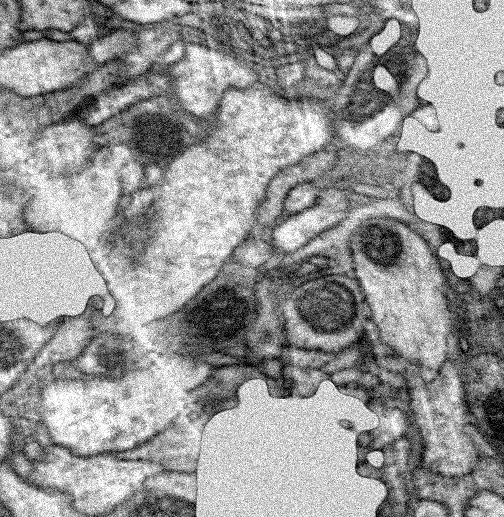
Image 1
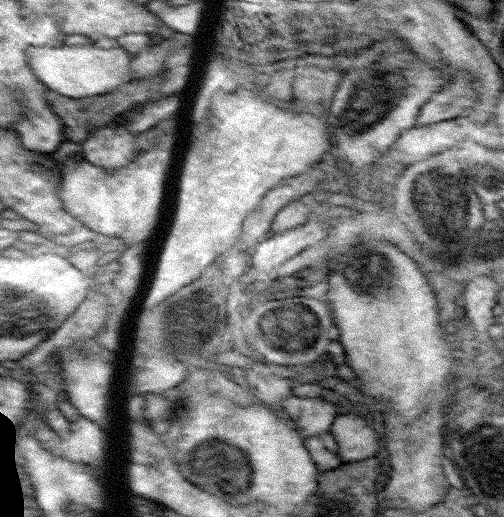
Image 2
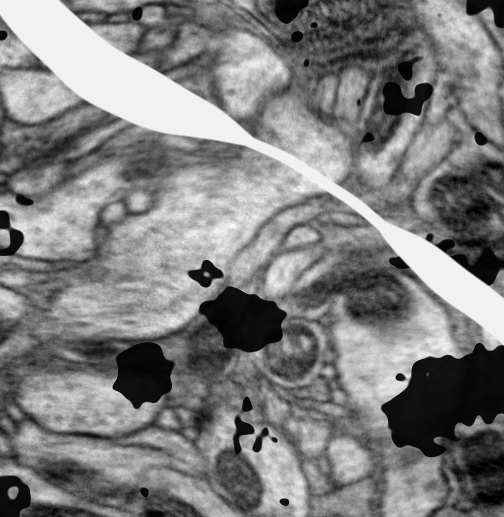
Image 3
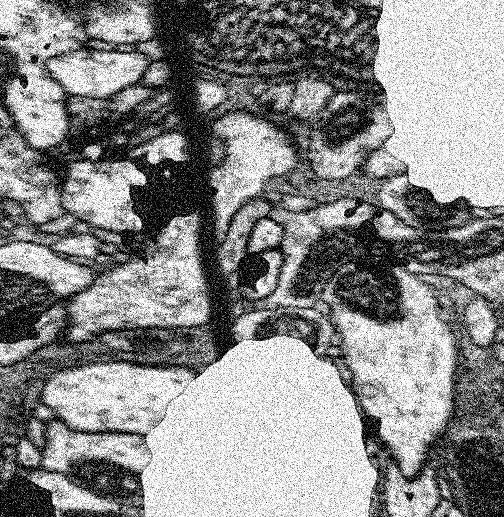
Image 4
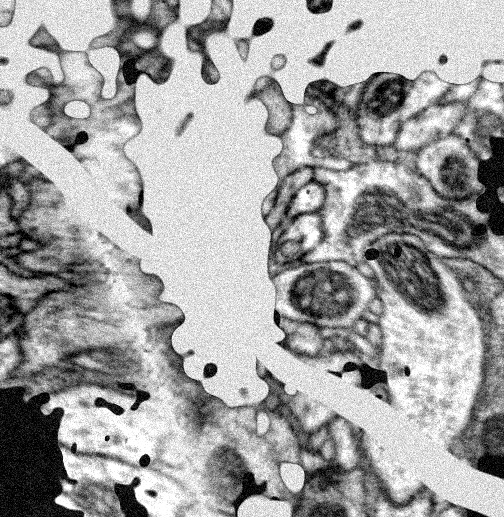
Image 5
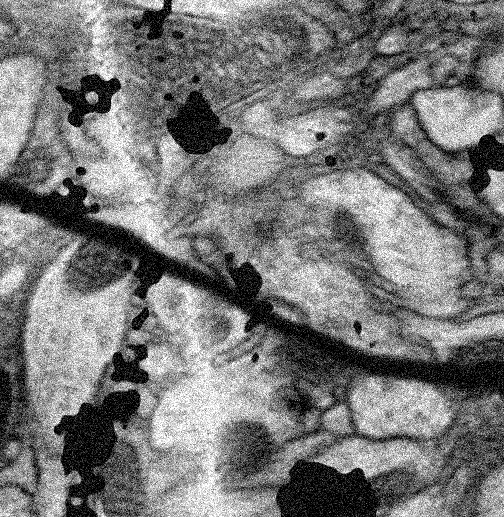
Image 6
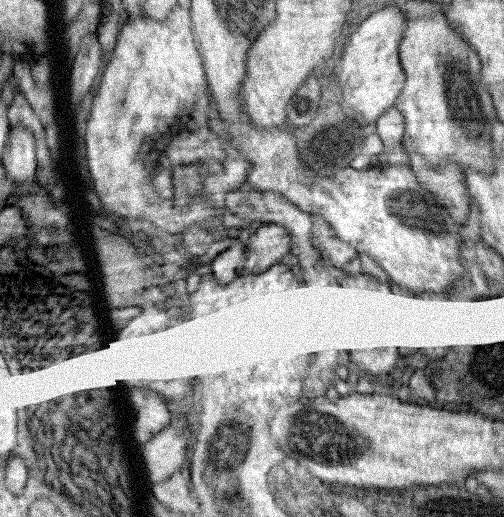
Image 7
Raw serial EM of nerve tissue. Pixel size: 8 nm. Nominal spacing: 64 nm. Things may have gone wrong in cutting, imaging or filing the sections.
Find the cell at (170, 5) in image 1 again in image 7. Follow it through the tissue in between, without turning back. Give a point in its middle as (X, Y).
(20, 153)

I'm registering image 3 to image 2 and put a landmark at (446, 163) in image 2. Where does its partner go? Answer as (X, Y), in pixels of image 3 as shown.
(458, 165)

